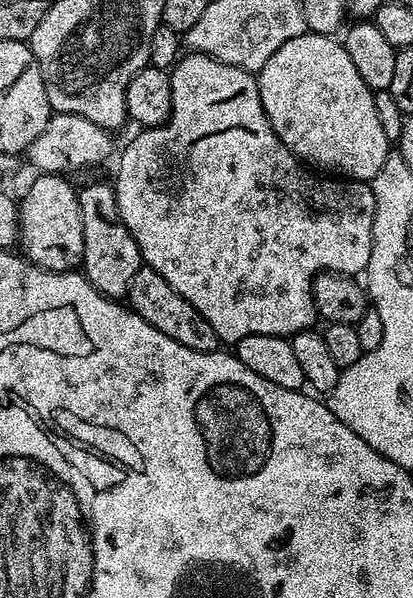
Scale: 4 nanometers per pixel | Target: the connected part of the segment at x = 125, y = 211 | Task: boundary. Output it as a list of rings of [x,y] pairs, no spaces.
[[[187,52],[171,67],[171,116],[161,126],[152,126],[138,131],[139,135],[119,154],[119,167],[115,170],[113,185],[121,220],[133,236],[139,249],[139,257],[153,272],[161,272],[173,292],[181,292],[205,320],[217,332],[220,343],[234,344],[245,336],[281,336],[287,338],[303,330],[312,329],[317,322],[315,301],[311,284],[316,274],[346,274],[359,276],[366,271],[373,240],[373,216],[375,197],[370,185],[365,182],[340,180],[335,176],[320,176],[312,172],[295,157],[295,153],[277,136],[267,119],[261,104],[258,77],[250,70],[242,70],[224,62],[218,62],[204,54]]]

